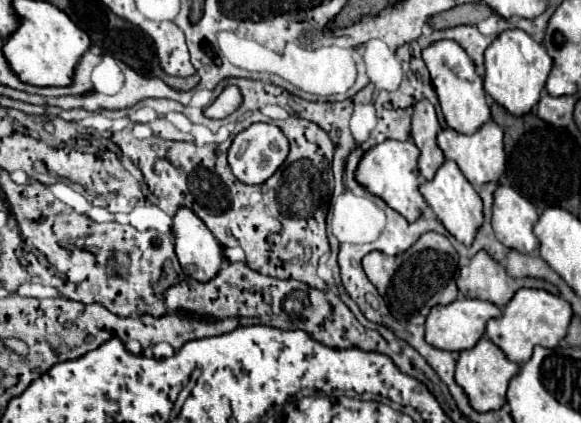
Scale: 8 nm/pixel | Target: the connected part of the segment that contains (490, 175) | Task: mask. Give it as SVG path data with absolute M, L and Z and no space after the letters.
M489 121L485 123L479 131L475 131L473 135L463 135L457 133L453 129L443 129L437 135L437 143L441 147L441 151L445 153L447 159L453 159L459 169L463 171L463 175L473 183L473 185L481 185L481 183L489 183L489 181L497 181L503 173L505 173L505 165L507 165L507 157L505 157L505 147L503 147L503 129L495 123Z

